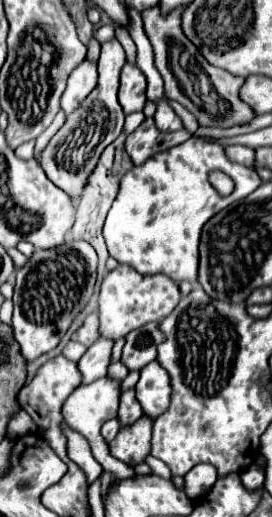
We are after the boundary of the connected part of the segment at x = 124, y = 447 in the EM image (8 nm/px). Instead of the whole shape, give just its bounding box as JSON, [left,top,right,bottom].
[110,416,152,468]

